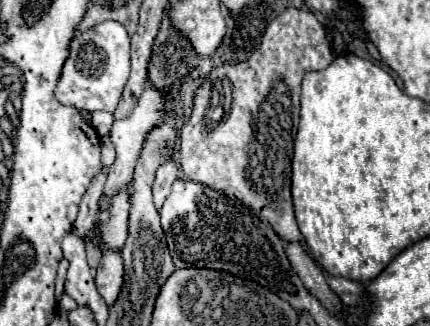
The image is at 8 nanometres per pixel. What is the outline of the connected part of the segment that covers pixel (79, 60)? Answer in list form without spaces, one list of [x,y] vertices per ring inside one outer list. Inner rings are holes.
[[[106,20],[74,36],[70,44],[70,56],[62,68],[54,96],[60,104],[74,106],[78,110],[114,112],[122,96],[124,84],[128,80],[128,74],[130,74],[130,36],[122,24]]]

